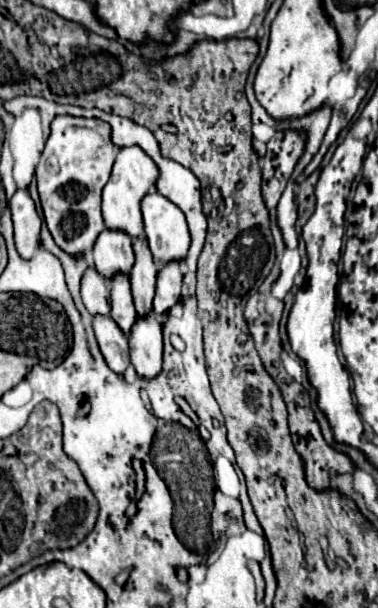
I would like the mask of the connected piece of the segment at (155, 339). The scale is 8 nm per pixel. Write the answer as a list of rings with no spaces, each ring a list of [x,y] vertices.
[[[154,312],[138,316],[130,330],[130,358],[136,372],[144,378],[154,378],[162,366],[162,326],[154,318]]]

